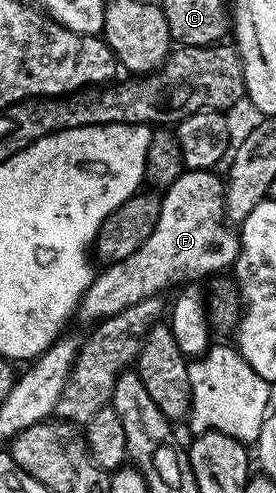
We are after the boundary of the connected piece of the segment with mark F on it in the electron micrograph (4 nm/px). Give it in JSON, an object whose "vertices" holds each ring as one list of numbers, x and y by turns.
{"vertices":[[215,170,185,173,178,177,178,181,174,181,174,185,166,188,160,201,158,225,154,225,154,233,146,237,142,249,130,253,130,257,122,261,107,264,103,268,105,271,93,278,80,299,78,315,89,325,122,313,122,309,138,305,138,301,159,296,164,293,160,291,166,290,183,275,188,279,194,278,200,267,208,271,211,267,228,269,233,266,236,254,240,251,240,240,231,226,224,227,226,183,216,174]]}

